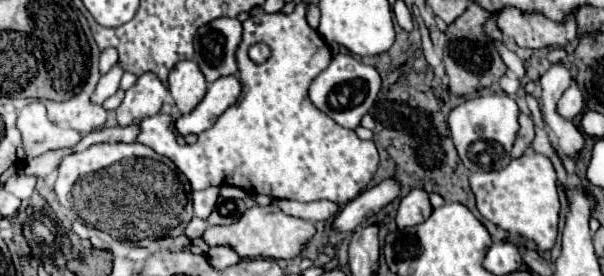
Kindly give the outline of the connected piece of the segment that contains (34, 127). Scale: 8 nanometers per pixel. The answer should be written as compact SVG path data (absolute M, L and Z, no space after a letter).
M35 100L27 104L17 120L17 128L23 136L25 144L25 154L29 158L41 156L47 150L63 150L63 148L73 148L79 140L81 134L75 130L65 130L53 124L47 118L45 104Z

